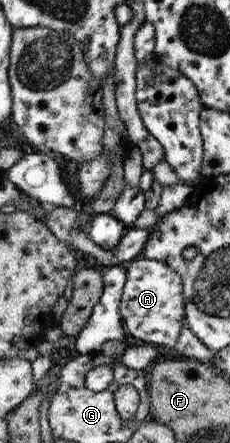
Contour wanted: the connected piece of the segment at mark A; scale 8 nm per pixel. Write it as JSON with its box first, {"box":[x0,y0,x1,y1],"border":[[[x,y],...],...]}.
{"box":[121,257,188,347],"border":[[[138,257],[127,263],[128,281],[124,287],[124,297],[121,299],[121,316],[124,329],[132,340],[152,344],[153,346],[176,347],[181,337],[183,327],[188,326],[185,318],[185,297],[183,296],[183,277],[170,269],[160,260]]]}

